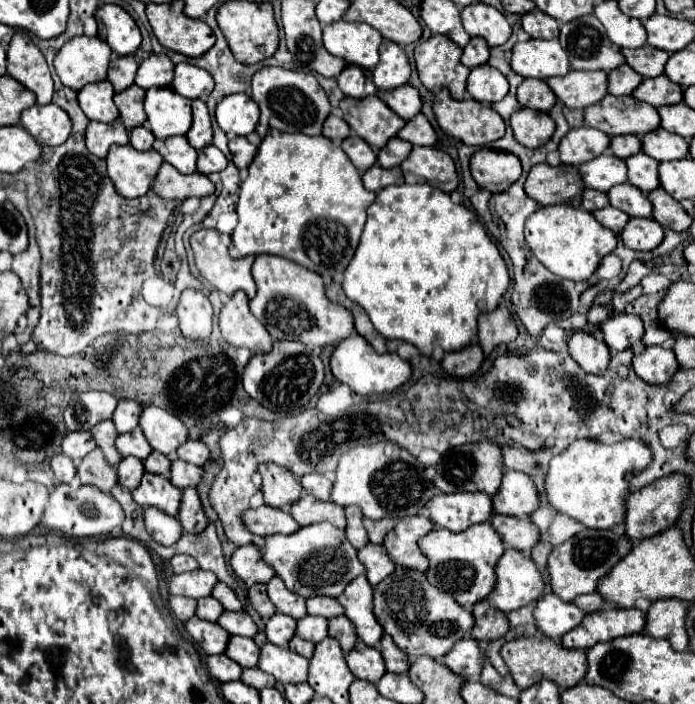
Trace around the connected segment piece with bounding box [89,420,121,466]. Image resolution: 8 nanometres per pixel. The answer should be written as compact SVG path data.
M103 420L101 424L95 424L89 432L91 432L93 440L97 442L97 448L101 448L105 452L105 460L109 460L111 466L117 466L119 460L121 460L121 456L115 450L117 432L115 432L113 422L111 420Z

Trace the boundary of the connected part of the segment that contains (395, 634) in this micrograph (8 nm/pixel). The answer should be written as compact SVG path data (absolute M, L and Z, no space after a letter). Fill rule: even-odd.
M397 566L391 576L387 576L373 590L373 612L383 630L393 638L399 650L407 656L431 656L443 658L451 646L467 638L473 628L473 614L459 606L449 594L433 588L423 572L405 570Z

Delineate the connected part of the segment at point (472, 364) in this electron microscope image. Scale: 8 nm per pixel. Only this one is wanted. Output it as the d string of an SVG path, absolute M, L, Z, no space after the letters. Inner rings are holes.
M471 344L463 350L447 352L441 360L441 368L445 370L445 374L453 378L469 378L481 368L481 362L483 362L481 348L477 344Z

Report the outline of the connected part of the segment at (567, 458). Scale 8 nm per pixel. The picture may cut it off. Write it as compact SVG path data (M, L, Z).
M625 438L617 444L603 444L595 440L575 440L565 452L557 454L549 462L545 476L547 502L559 512L577 520L585 528L607 530L615 524L623 524L625 498L631 472L639 472L651 464L651 450L633 438Z

